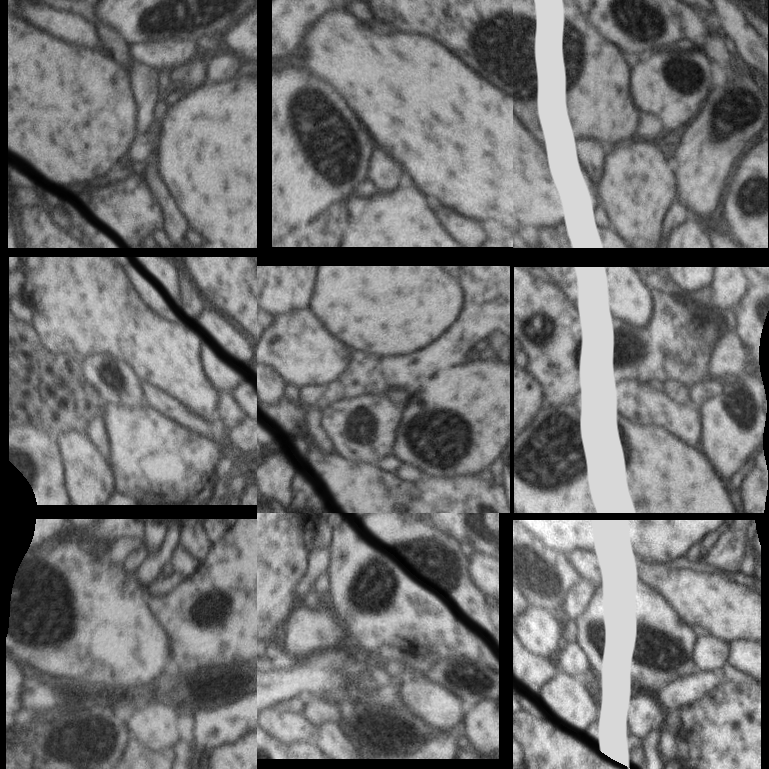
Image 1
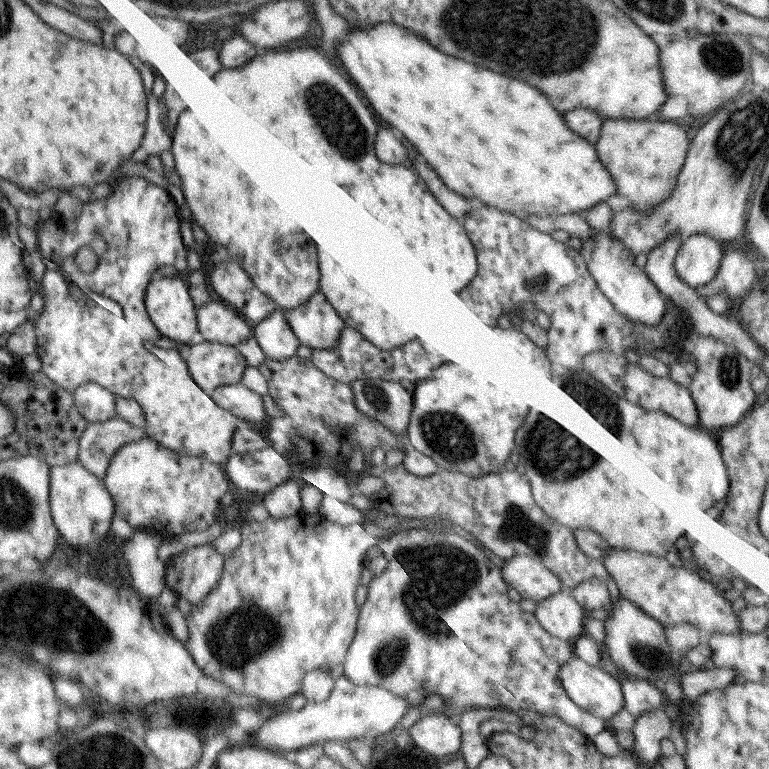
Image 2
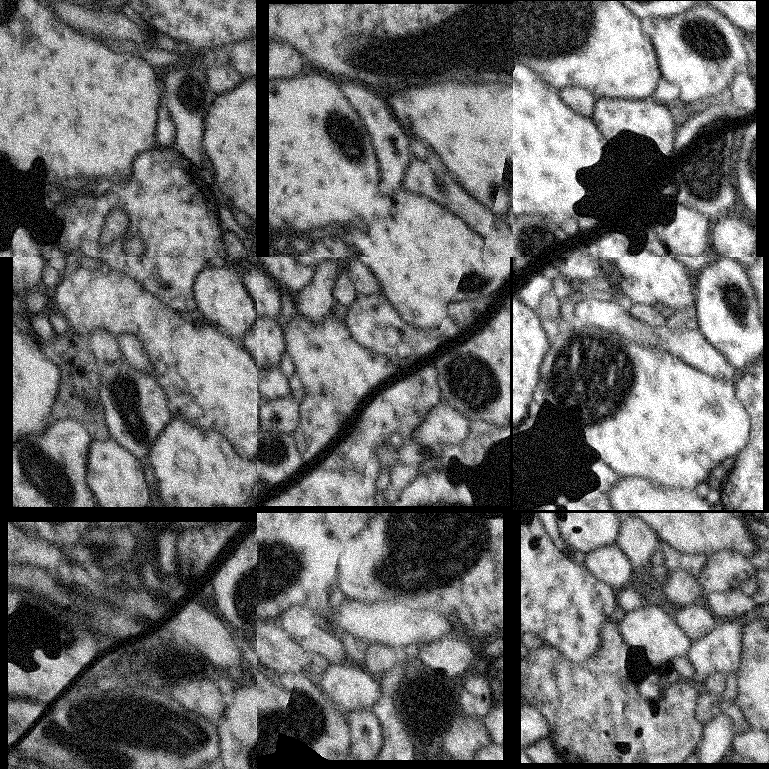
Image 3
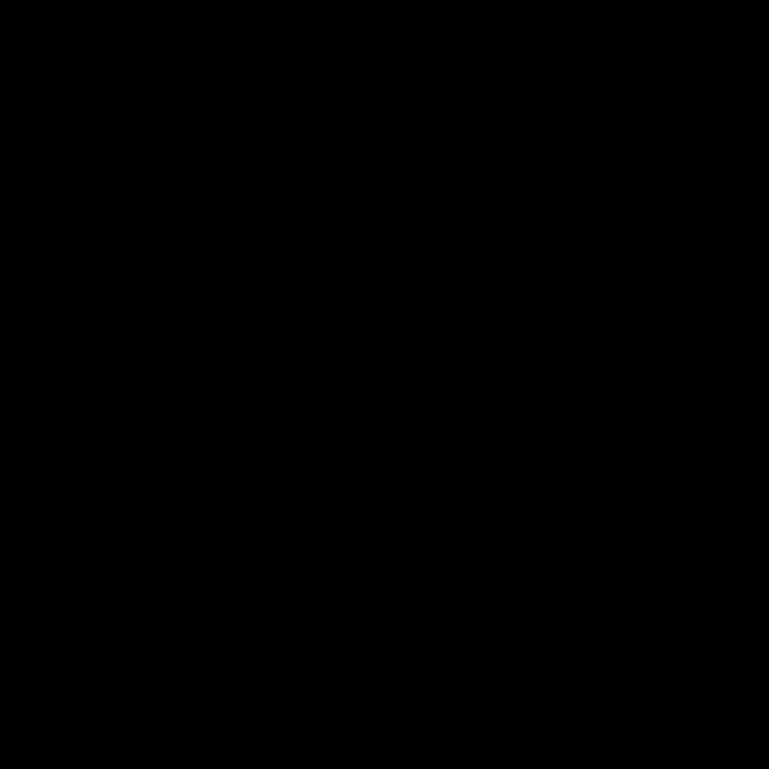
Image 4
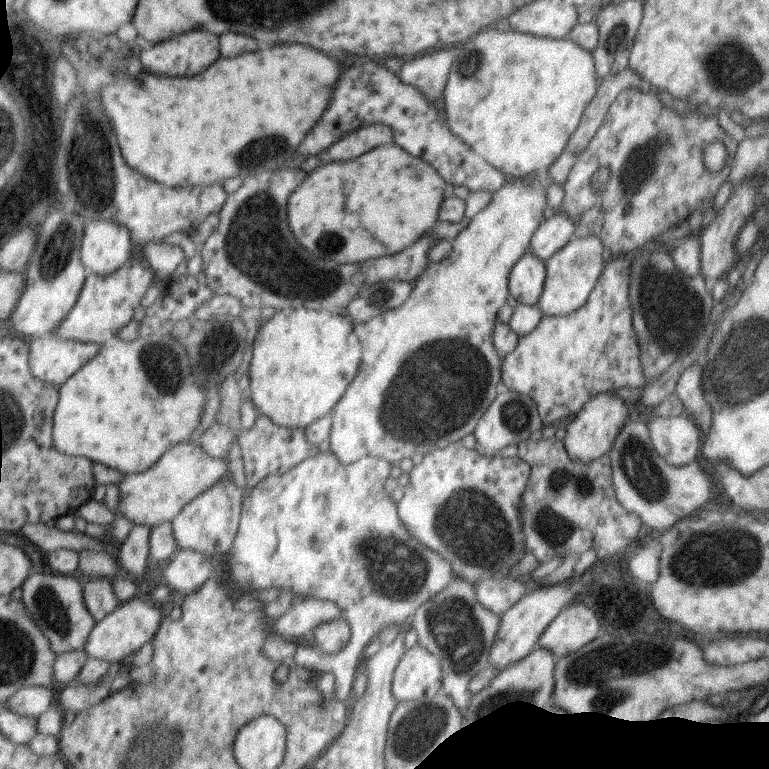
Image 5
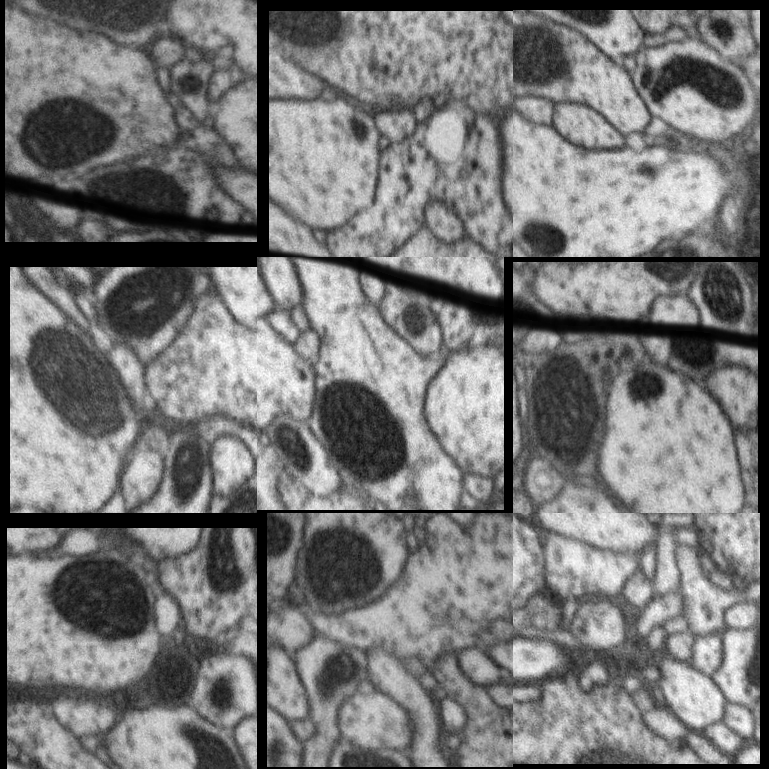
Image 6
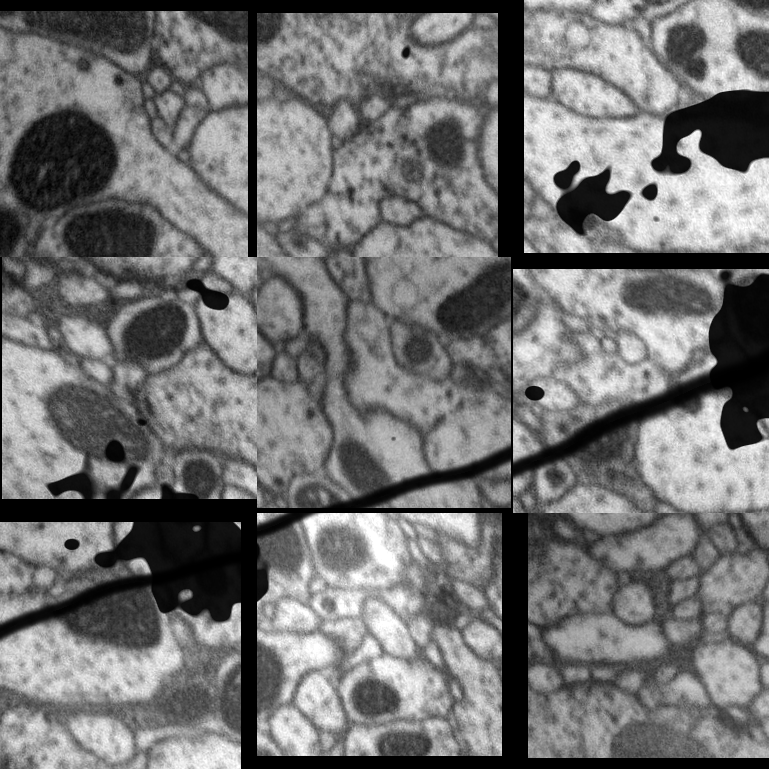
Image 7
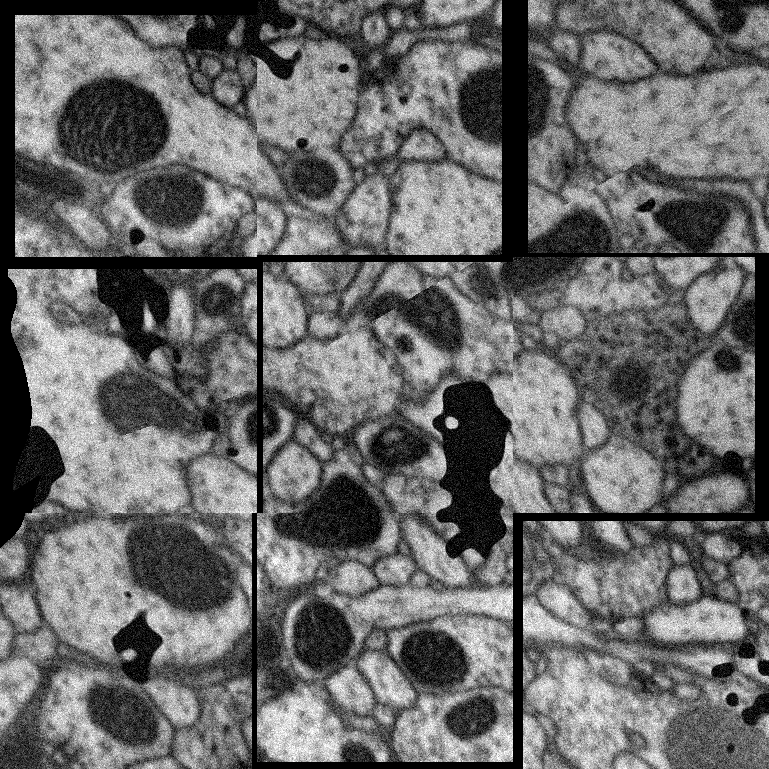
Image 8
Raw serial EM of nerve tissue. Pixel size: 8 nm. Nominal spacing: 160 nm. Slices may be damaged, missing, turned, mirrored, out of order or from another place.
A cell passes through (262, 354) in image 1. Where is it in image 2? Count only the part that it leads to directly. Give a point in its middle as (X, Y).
(317, 325)

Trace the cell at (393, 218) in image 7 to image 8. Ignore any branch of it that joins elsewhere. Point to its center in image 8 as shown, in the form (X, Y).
(421, 146)

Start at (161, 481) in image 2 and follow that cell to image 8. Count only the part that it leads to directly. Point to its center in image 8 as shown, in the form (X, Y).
(294, 474)

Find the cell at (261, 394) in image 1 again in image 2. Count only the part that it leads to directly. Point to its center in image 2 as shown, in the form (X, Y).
(277, 340)

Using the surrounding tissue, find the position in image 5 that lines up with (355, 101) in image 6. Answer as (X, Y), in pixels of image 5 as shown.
(468, 33)

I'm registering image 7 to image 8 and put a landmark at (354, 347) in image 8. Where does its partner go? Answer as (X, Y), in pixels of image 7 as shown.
(301, 399)

